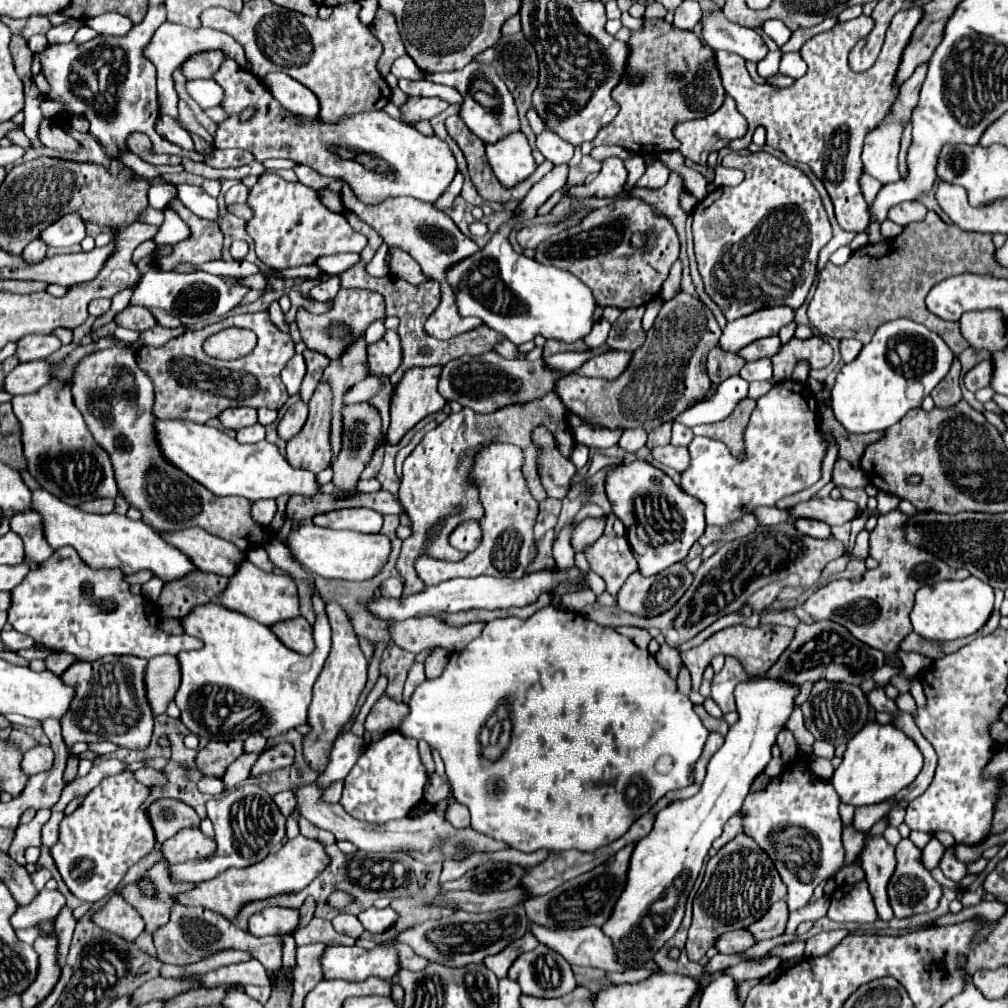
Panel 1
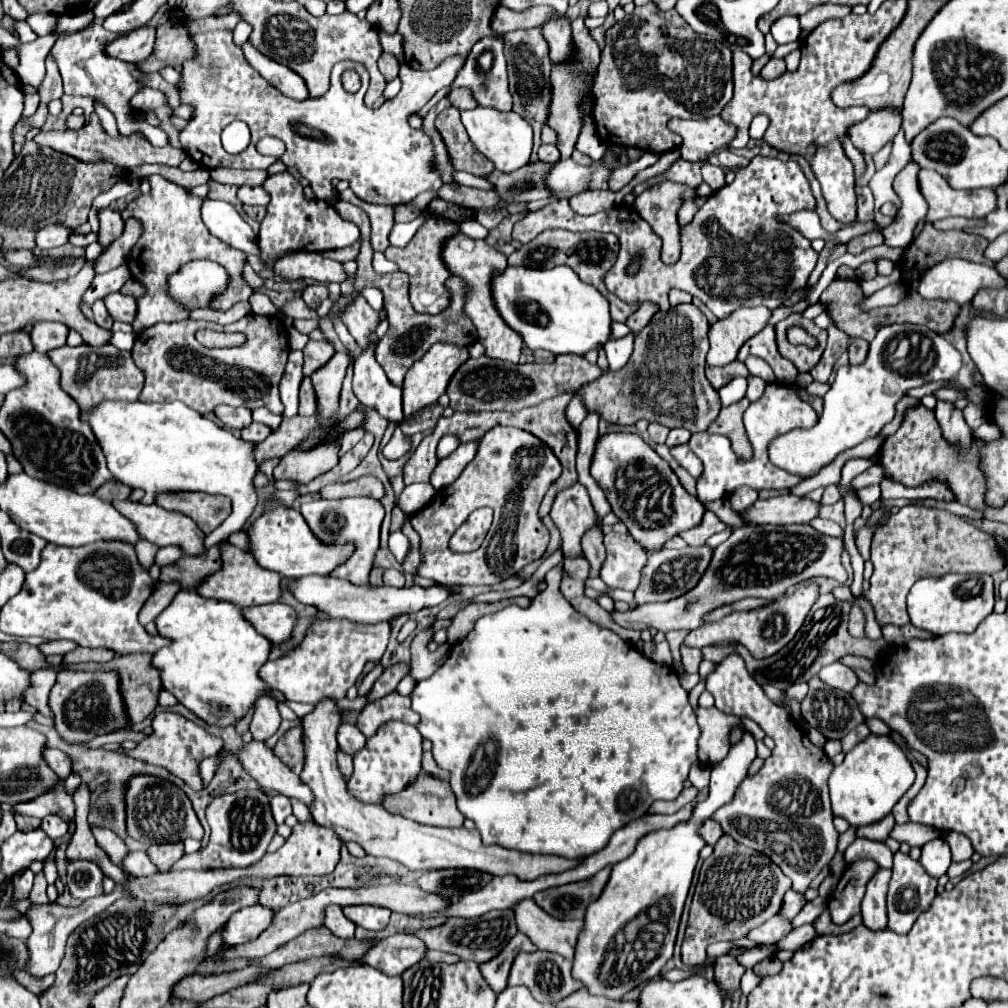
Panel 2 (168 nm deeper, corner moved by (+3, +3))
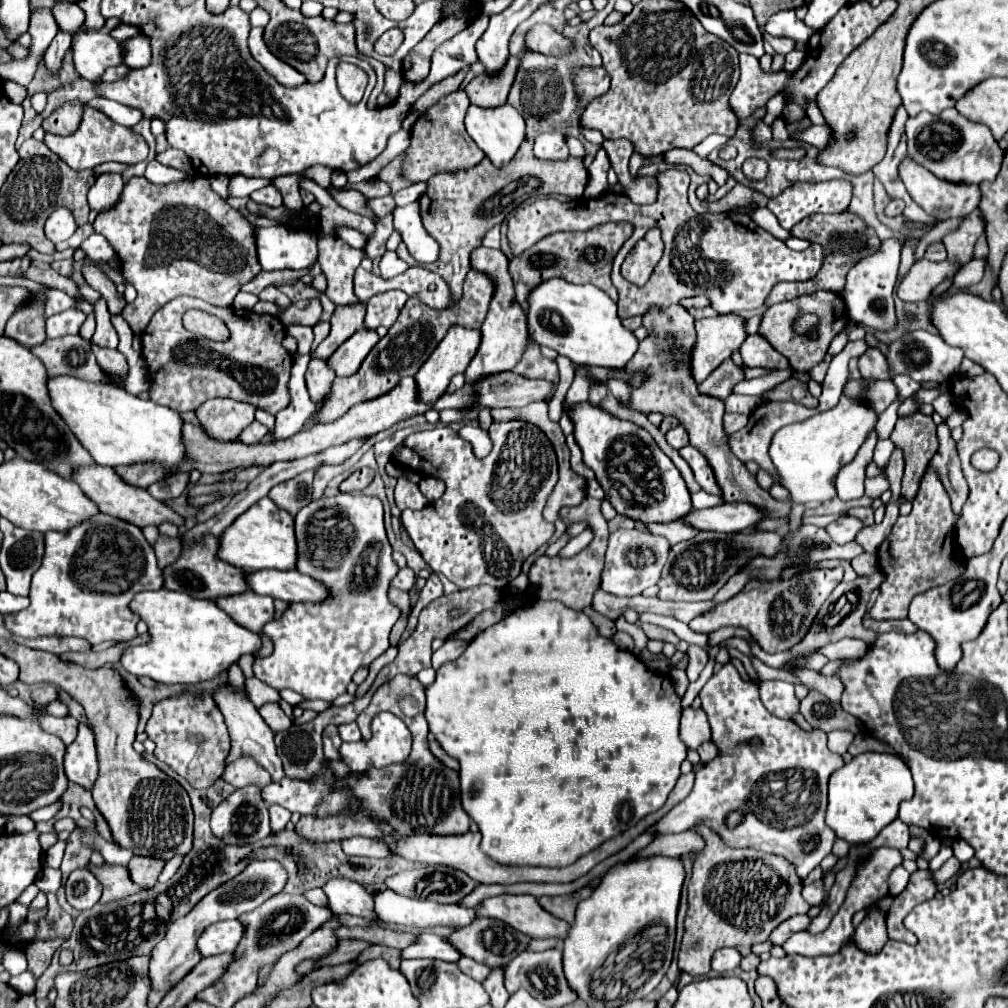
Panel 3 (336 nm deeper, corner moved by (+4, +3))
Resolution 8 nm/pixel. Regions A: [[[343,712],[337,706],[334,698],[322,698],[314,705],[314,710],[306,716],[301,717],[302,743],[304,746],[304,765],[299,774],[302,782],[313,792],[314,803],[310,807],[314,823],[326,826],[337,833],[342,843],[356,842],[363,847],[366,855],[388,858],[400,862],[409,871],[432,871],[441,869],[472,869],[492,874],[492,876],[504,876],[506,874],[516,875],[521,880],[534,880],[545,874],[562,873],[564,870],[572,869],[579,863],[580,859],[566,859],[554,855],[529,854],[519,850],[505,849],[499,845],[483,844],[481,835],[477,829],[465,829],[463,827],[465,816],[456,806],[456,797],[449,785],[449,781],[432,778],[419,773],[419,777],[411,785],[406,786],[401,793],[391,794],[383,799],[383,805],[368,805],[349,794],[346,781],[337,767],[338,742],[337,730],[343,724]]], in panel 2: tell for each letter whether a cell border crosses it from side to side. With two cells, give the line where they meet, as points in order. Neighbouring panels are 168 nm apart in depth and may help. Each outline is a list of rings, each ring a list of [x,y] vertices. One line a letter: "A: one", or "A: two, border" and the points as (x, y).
A: two, border (382, 806), (393, 813), (418, 823), (434, 826), (462, 827)

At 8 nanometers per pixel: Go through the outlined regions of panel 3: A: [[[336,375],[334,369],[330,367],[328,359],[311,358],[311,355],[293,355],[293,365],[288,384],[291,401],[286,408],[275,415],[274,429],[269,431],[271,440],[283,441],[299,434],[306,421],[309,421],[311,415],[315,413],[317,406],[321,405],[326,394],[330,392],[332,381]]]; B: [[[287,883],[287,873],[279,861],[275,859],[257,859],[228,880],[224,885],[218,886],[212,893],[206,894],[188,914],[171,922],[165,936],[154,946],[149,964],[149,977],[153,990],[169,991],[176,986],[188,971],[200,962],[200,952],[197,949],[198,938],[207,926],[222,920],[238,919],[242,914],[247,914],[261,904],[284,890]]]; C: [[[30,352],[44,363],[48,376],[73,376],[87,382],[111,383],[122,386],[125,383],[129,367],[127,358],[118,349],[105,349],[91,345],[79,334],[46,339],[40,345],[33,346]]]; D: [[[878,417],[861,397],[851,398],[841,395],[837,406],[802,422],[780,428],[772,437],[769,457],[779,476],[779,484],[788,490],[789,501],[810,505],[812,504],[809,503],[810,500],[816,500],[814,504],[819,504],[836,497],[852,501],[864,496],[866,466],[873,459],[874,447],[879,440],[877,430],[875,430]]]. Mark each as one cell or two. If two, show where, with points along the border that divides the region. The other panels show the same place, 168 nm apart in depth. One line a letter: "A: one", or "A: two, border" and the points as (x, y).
A: two, border (311, 358), (304, 372), (304, 383), (310, 399), (316, 406)
B: one
C: two, border (92, 345), (91, 349), (95, 362), (108, 381)
D: two, border (874, 429), (866, 436), (855, 456), (835, 477), (837, 496)

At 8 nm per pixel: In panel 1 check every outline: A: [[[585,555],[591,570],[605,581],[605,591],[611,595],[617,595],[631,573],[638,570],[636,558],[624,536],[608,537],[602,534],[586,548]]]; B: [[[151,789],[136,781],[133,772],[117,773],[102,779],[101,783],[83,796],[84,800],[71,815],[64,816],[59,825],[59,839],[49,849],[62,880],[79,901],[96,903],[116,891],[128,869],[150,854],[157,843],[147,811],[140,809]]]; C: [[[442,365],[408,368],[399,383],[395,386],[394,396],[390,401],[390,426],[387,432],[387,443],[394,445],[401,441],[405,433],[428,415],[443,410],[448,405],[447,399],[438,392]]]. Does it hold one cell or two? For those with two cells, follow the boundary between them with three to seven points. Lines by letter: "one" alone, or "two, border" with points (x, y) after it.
A: one
B: one
C: one

